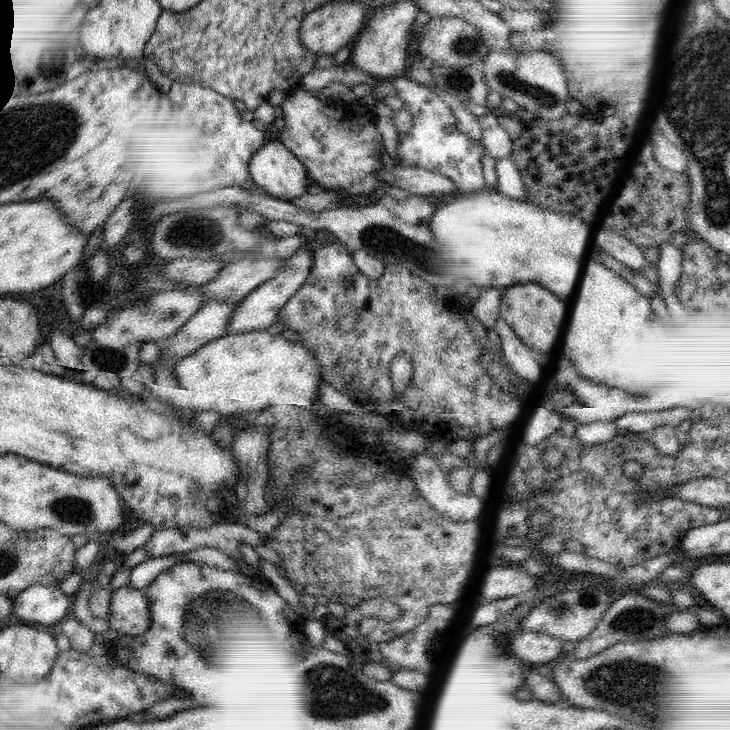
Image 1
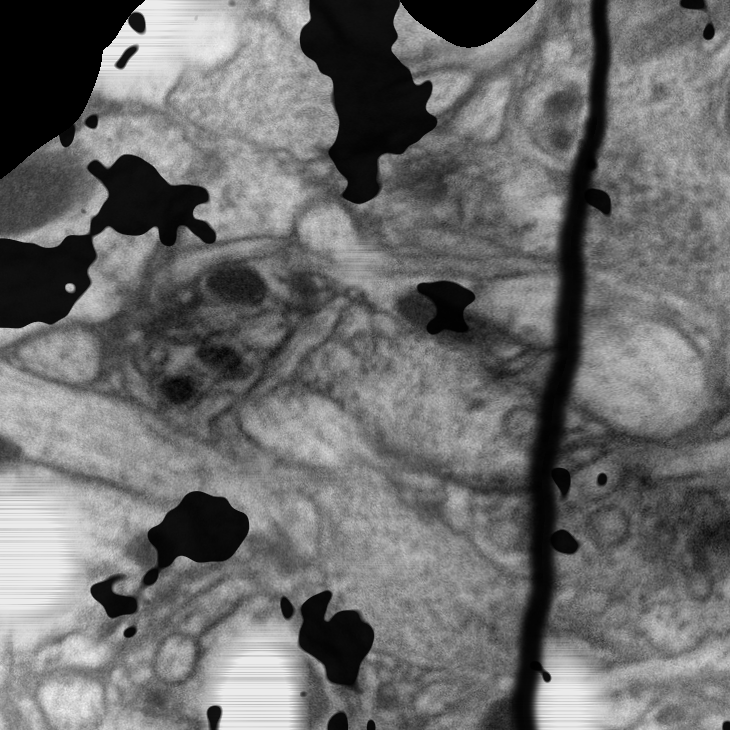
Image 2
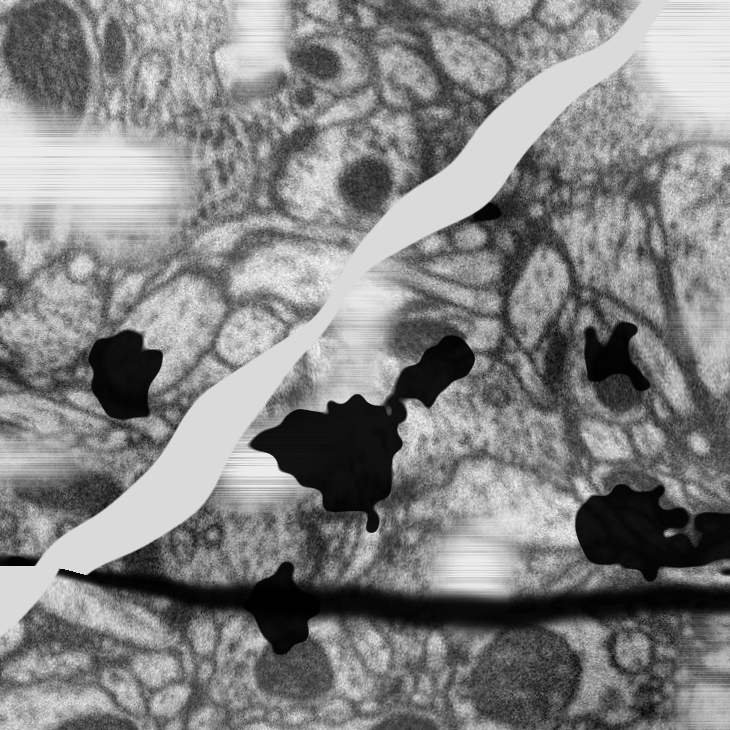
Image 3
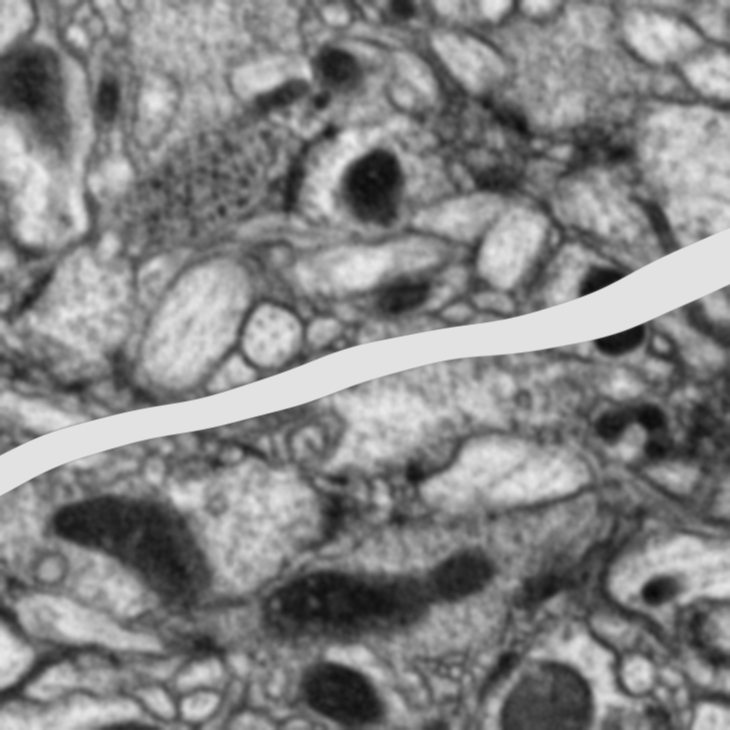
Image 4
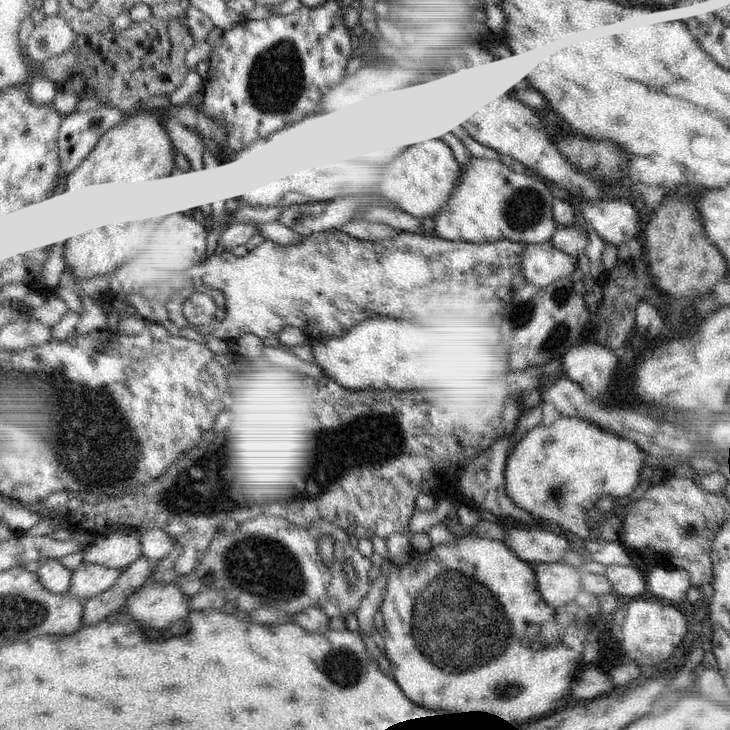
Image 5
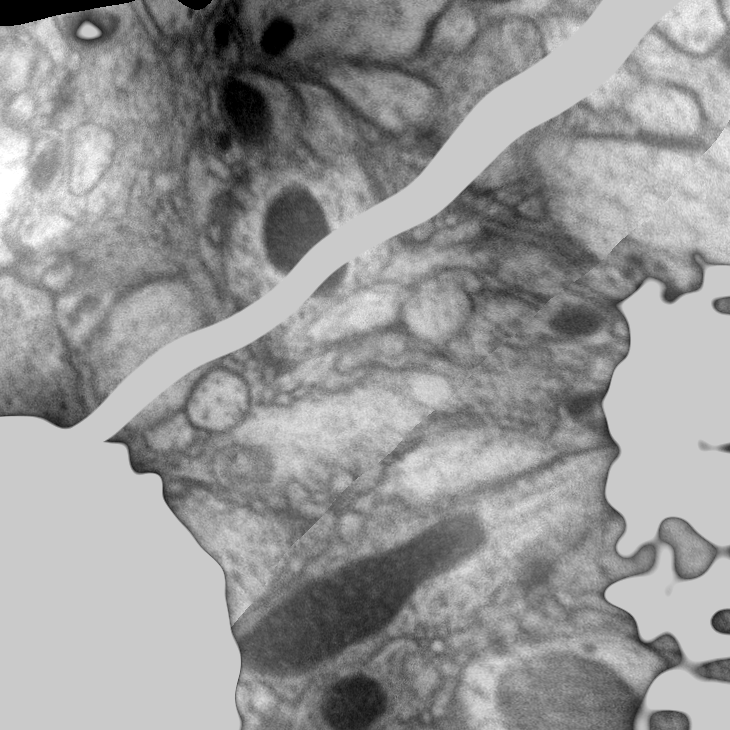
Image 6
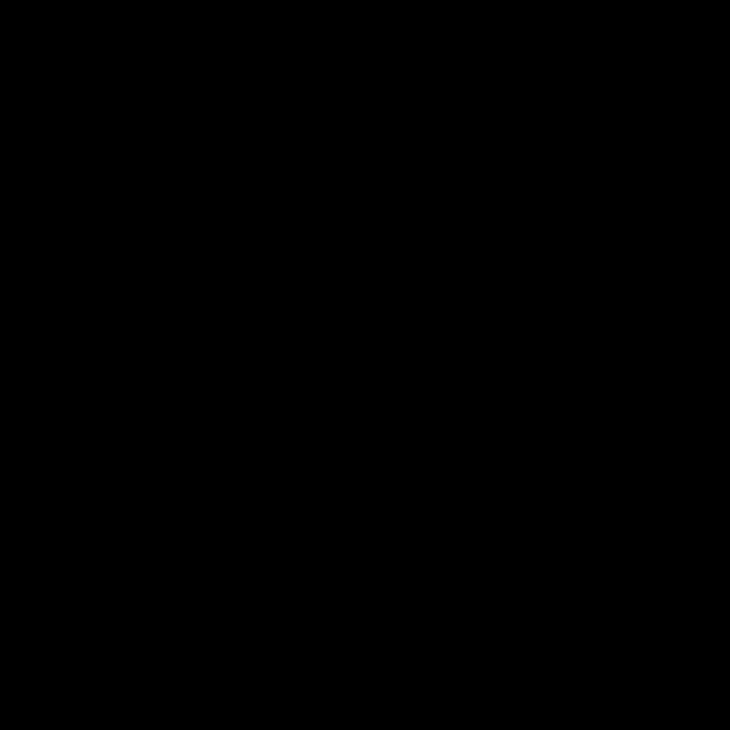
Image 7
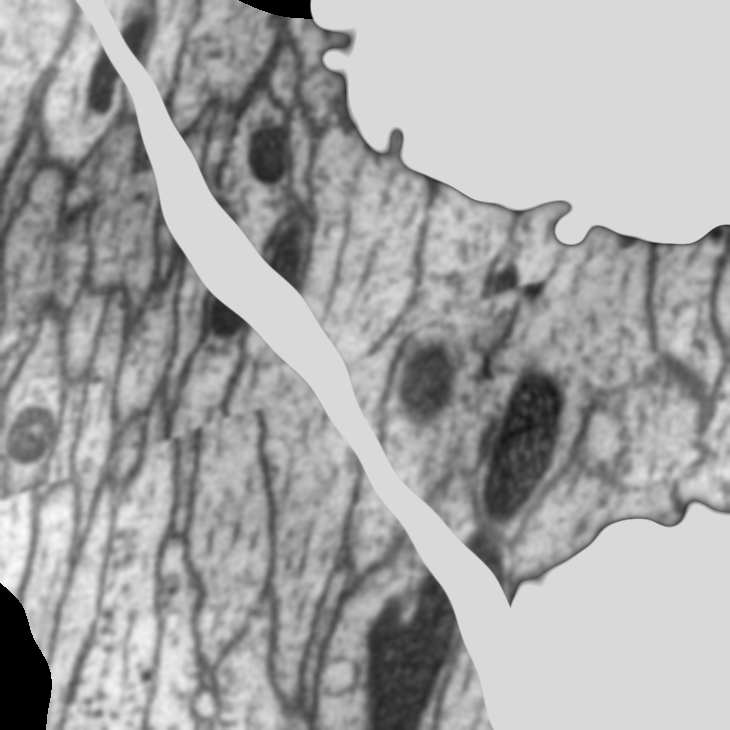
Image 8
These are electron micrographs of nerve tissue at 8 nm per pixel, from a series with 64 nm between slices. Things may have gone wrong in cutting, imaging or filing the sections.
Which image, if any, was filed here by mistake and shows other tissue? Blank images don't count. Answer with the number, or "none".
8

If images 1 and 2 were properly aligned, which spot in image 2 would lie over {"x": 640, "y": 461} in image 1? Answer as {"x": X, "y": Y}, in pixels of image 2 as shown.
{"x": 707, "y": 529}

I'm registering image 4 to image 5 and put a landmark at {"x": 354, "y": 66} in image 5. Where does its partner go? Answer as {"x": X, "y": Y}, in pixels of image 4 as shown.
{"x": 468, "y": 187}

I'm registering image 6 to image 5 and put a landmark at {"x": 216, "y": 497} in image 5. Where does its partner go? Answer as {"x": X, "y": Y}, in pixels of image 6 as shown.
{"x": 299, "y": 646}

